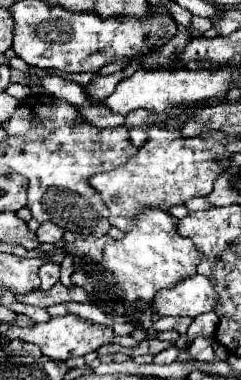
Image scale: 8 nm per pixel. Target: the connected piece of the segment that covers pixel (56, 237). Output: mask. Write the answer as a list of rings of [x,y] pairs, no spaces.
[[[43,222],[39,226],[39,230],[37,230],[37,238],[39,238],[39,242],[53,242],[53,244],[57,244],[63,238],[63,230],[57,224],[53,224],[53,222]]]

